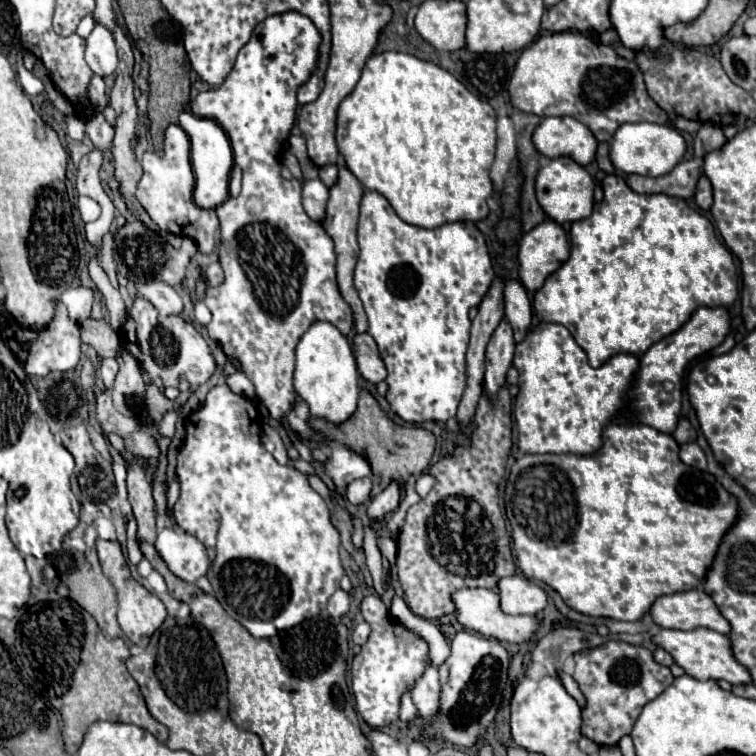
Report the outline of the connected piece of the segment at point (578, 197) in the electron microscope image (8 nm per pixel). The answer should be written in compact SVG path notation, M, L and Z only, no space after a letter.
M568 156L552 158L546 166L542 166L538 170L534 188L536 188L536 198L538 198L540 208L554 222L558 222L558 224L584 220L592 212L592 204L594 204L594 180L590 178L590 174L580 164L576 164Z

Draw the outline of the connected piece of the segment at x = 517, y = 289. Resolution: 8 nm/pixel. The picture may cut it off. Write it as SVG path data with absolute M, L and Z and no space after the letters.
M506 280L504 284L504 314L514 328L514 340L522 342L529 332L532 304L518 280Z

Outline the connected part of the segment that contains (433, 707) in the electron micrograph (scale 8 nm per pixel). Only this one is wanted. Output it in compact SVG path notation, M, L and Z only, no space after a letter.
M428 668L414 684L412 690L412 700L420 712L422 718L432 718L438 710L438 692L440 692L440 682L438 682L438 670Z

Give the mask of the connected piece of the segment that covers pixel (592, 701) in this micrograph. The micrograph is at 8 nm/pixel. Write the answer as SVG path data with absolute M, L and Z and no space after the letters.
M608 640L592 650L578 652L574 660L574 680L586 696L586 708L582 710L582 734L600 746L618 742L624 734L630 734L644 704L662 694L674 680L666 666L652 660L650 650L620 640Z

